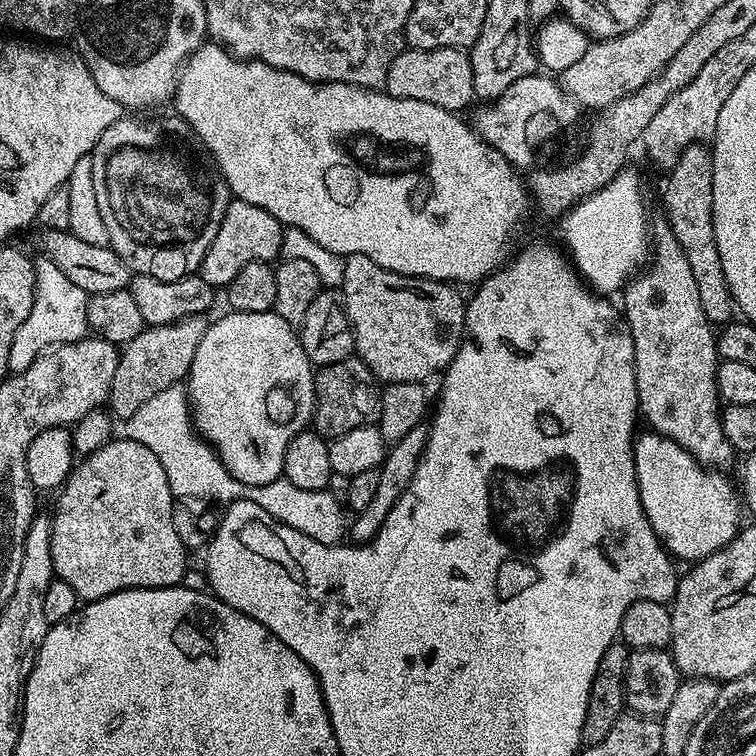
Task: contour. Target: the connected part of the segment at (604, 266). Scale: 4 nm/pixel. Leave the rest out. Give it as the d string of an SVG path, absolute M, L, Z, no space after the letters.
M620 171L608 185L573 205L559 224L575 271L597 294L619 293L649 263L650 212L644 209L644 188L636 172Z

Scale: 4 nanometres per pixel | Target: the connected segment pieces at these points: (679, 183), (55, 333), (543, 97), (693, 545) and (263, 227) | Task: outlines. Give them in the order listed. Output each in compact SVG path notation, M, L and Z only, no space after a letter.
M703 143L686 146L667 176L663 215L672 228L678 246L682 246L682 254L686 254L686 262L690 262L694 283L698 285L698 302L702 302L706 318L713 325L723 326L733 319L737 306L722 270L722 258L718 258L718 242L714 242L714 166L711 151Z
M46 258L35 261L36 293L34 306L30 306L30 314L26 314L26 322L18 326L14 334L14 342L10 342L10 358L8 359L9 373L15 374L26 370L30 362L37 360L40 355L56 347L57 344L69 344L85 339L89 335L88 298L89 293L82 290L54 266Z
M540 75L518 78L518 82L514 82L506 94L480 106L474 119L476 135L494 146L498 154L505 156L509 164L520 170L531 169L540 156L540 147L547 140L554 139L559 132L566 131L575 122L578 113L576 101L564 93L557 81L551 75Z
M651 430L637 435L632 457L642 510L665 552L677 561L705 560L736 537L742 527L742 500L737 485L735 488L723 471L706 470L678 442Z
M235 198L229 199L226 214L222 218L222 226L218 226L218 234L214 234L214 242L210 242L210 250L202 258L198 275L213 290L223 289L250 262L267 264L280 256L282 234L284 228L274 214L266 214L262 206L254 206L254 202L246 202Z

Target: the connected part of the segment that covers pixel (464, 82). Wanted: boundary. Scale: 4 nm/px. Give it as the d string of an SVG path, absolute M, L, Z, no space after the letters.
M405 47L390 62L390 70L384 83L389 96L410 98L418 102L430 102L430 106L442 106L447 112L463 113L463 108L474 100L474 70L472 57L462 48L418 50Z

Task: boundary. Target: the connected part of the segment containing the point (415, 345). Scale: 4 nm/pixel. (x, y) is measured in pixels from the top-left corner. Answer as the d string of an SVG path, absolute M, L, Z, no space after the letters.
M354 254L344 261L342 291L356 339L355 355L385 385L421 383L435 372L443 373L466 335L466 300L451 283L394 274L370 258Z

